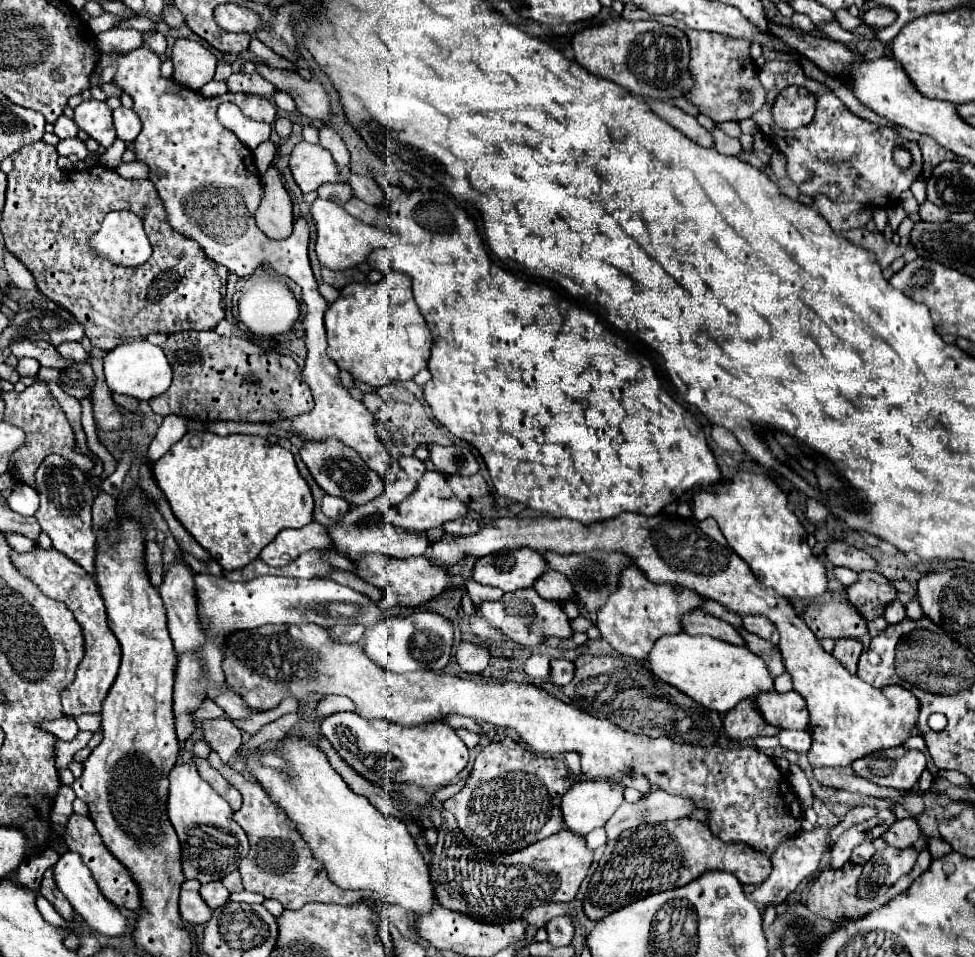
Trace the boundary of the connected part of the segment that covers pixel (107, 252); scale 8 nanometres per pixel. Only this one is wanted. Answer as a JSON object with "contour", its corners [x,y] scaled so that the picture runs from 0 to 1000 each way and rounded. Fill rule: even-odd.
{"contour":[[[113,220],[103,241],[90,250],[90,256],[115,277],[135,281],[149,275],[156,263],[144,227],[133,220]]]}

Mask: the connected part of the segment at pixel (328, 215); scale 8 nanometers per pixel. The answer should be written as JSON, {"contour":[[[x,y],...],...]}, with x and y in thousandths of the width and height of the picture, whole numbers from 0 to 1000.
{"contour":[[[324,208],[318,214],[318,227],[324,235],[324,266],[328,275],[341,283],[353,283],[359,279],[365,279],[367,275],[373,275],[377,266],[396,256],[396,243],[384,235],[375,235],[371,231],[365,231],[361,225],[357,225],[349,214],[336,210],[336,208]]]}

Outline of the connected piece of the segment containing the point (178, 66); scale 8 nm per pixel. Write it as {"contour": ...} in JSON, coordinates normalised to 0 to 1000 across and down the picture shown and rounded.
{"contour":[[[183,41],[176,51],[176,66],[178,66],[178,85],[191,93],[203,95],[219,80],[222,60],[215,51],[207,45]]]}

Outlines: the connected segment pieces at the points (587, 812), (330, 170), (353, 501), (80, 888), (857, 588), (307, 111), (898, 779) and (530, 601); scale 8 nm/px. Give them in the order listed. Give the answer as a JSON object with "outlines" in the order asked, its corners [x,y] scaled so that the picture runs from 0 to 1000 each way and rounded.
{"outlines":[[[[593,816],[576,833],[581,866],[603,873],[630,852],[640,837],[640,820],[626,816]]],[[[314,147],[302,152],[297,162],[297,179],[310,202],[324,200],[330,191],[349,189],[338,158]]],[[[316,461],[312,463],[312,467],[308,469],[308,478],[314,484],[314,488],[318,490],[322,503],[336,515],[343,519],[351,519],[355,521],[359,528],[367,530],[373,528],[386,519],[392,517],[394,513],[394,503],[390,501],[390,496],[386,496],[373,482],[371,478],[363,471],[357,469],[355,465],[349,465],[349,461],[330,461],[330,463],[322,463]]],[[[68,889],[62,893],[59,902],[53,906],[55,908],[55,916],[57,916],[57,925],[62,927],[62,931],[68,935],[68,939],[74,944],[74,948],[78,950],[78,954],[84,956],[84,960],[90,964],[90,969],[94,969],[98,975],[105,975],[109,979],[123,979],[127,977],[129,969],[131,969],[131,960],[123,954],[123,950],[119,946],[115,946],[105,931],[101,929],[92,908],[88,906],[88,902],[84,900],[84,896],[76,889]]],[[[884,597],[880,599],[880,607],[868,613],[868,622],[886,647],[898,647],[905,643],[907,632],[917,628],[921,620],[903,599]]],[[[261,64],[265,76],[275,83],[279,89],[283,89],[285,95],[293,95],[302,101],[304,112],[308,118],[312,118],[318,124],[328,124],[330,129],[336,129],[341,122],[338,106],[332,95],[332,91],[326,85],[312,85],[306,76],[299,74],[287,74],[287,72],[277,72],[267,64]]],[[[915,781],[878,793],[874,804],[880,812],[886,812],[898,820],[933,827],[944,808],[950,804],[950,791],[946,785]]],[[[533,615],[529,620],[517,620],[513,628],[496,628],[496,632],[492,632],[490,638],[492,638],[492,643],[496,643],[501,647],[501,651],[509,659],[513,659],[519,666],[523,666],[525,670],[529,670],[537,676],[546,676],[546,678],[556,674],[562,666],[585,668],[589,661],[585,655],[585,647],[578,641],[576,632],[568,630],[568,628],[558,628],[548,615]]]]}

